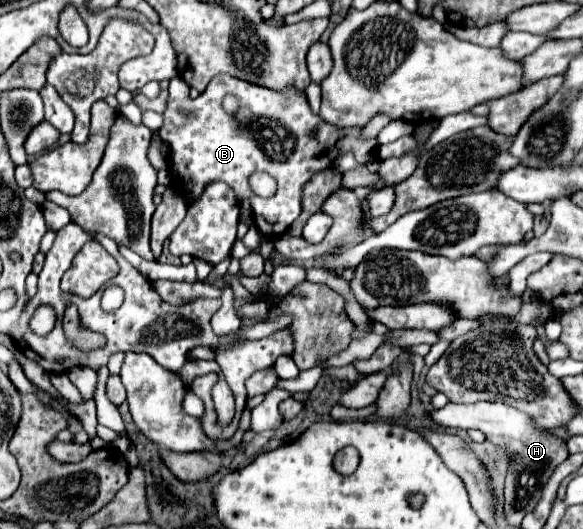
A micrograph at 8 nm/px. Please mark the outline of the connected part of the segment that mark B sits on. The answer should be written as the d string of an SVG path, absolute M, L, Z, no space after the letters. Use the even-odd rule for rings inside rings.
M220 74L212 78L208 88L196 100L188 98L188 86L178 76L170 80L168 90L170 96L168 108L164 112L164 126L160 130L160 138L170 146L170 172L174 174L174 184L178 184L178 188L184 190L188 202L196 198L208 182L222 180L230 184L230 188L236 192L240 200L250 198L254 222L258 224L258 230L268 238L282 236L290 228L290 224L300 216L304 184L314 174L332 168L334 162L344 154L354 154L358 162L368 162L374 158L378 146L376 138L362 136L364 126L336 128L320 116L314 116L310 112L306 92L294 90L294 86L290 86L286 94L266 86L238 80L230 74ZM230 92L236 94L242 102L242 108L236 118L230 118L222 110L222 98ZM312 128L318 132L316 138L308 136ZM280 130L284 130L288 138L292 138L292 152L284 156L284 160L280 160ZM254 172L266 172L276 180L278 190L272 198L262 198L252 192L250 176Z

